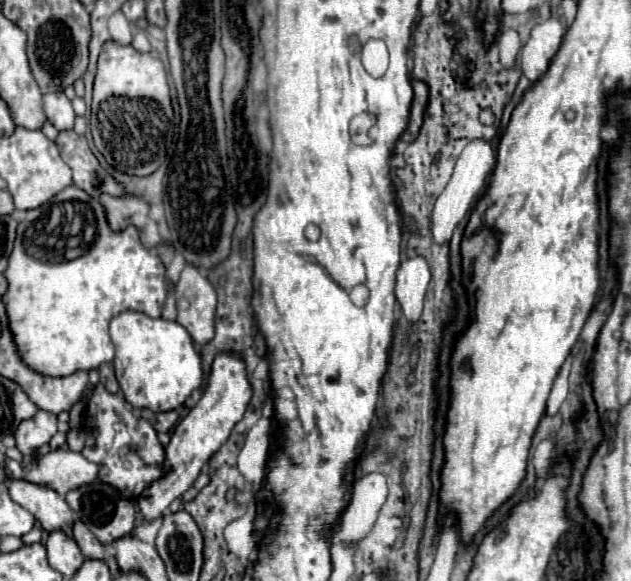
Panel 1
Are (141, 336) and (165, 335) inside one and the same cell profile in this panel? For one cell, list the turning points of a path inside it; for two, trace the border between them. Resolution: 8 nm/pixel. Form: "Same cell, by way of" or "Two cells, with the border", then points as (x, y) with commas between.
Same cell, by way of (153, 335)

